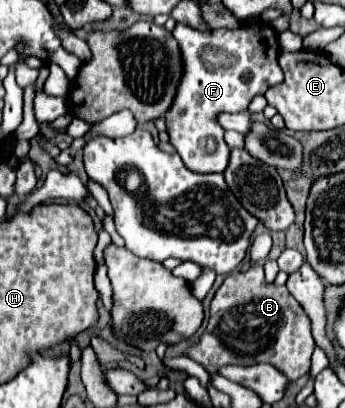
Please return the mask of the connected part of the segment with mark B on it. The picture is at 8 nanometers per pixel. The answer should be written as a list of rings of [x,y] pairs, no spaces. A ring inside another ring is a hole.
[[[255,265],[247,273],[229,275],[217,289],[211,301],[209,323],[201,339],[185,351],[185,357],[203,365],[209,377],[217,375],[225,365],[271,363],[295,381],[309,373],[313,349],[315,339],[311,335],[311,321],[299,301],[291,297],[287,287],[267,283],[263,269]]]

